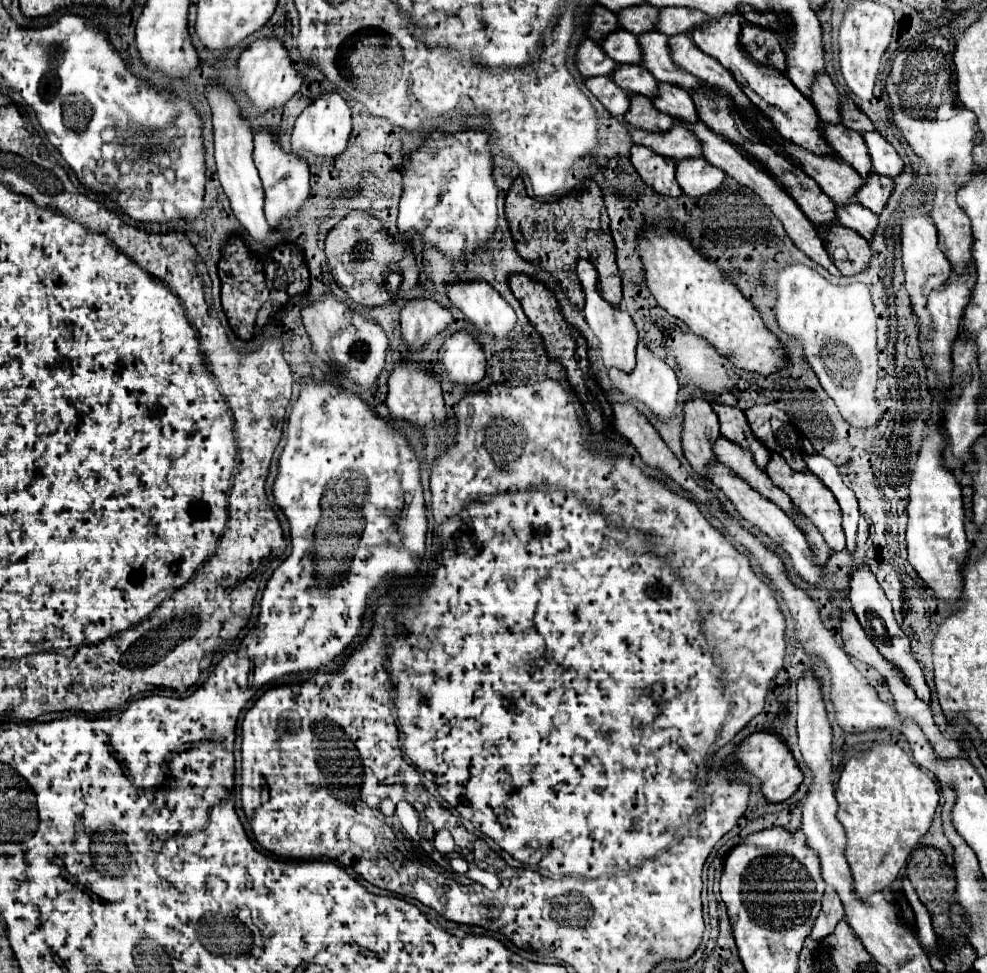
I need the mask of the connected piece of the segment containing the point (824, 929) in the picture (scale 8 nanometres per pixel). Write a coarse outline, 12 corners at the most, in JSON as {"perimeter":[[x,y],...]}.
{"perimeter":[[824,899],[812,929],[822,941],[844,917],[840,899]]}

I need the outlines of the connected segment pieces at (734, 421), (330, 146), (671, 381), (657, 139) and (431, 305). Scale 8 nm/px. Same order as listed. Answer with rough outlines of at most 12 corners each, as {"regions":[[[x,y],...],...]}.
{"regions":[[[714,403],[720,433],[748,447],[766,469],[770,451],[752,435],[744,411]],[[322,93],[296,119],[292,153],[338,157],[348,103]],[[638,343],[636,367],[608,369],[616,393],[668,419],[676,407],[674,371]],[[678,121],[666,133],[628,123],[630,139],[668,159],[700,157],[700,141]],[[410,299],[400,311],[402,337],[420,349],[448,323],[450,309]]]}

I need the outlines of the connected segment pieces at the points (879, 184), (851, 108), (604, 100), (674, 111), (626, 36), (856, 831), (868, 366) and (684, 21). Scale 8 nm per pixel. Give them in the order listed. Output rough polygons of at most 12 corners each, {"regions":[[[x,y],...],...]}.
{"regions":[[[868,175],[856,201],[880,215],[894,181]],[[842,97],[844,127],[874,131],[872,121],[852,99]],[[588,77],[584,85],[616,117],[630,97],[608,77]],[[660,83],[656,109],[686,123],[698,121],[688,91]],[[624,29],[600,43],[616,63],[640,63],[638,39]],[[898,745],[852,757],[836,801],[860,899],[928,833],[938,783]],[[806,265],[776,281],[776,319],[856,429],[878,427],[866,285]],[[662,7],[656,31],[688,33],[710,17],[688,7]]]}

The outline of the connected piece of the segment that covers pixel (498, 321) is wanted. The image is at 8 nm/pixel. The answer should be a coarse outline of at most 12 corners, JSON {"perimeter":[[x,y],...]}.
{"perimeter":[[484,279],[454,281],[448,297],[496,339],[514,309]]}

